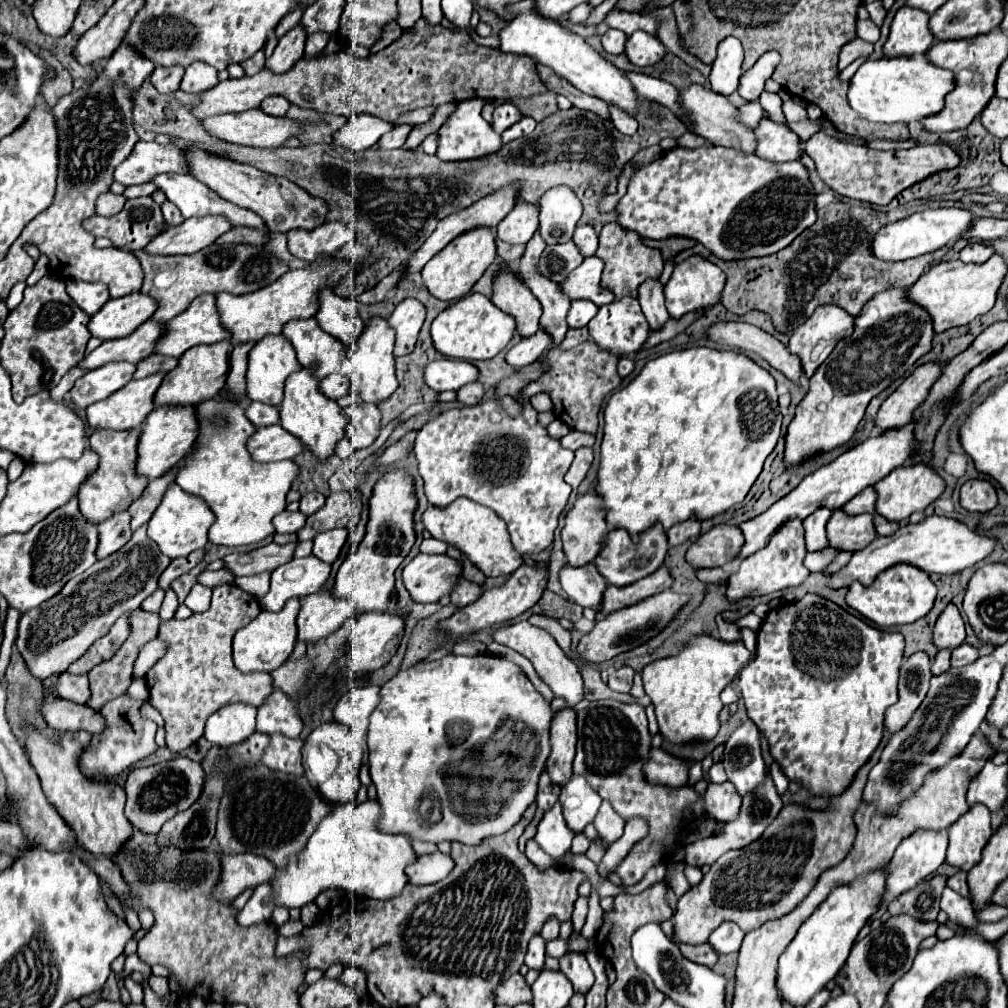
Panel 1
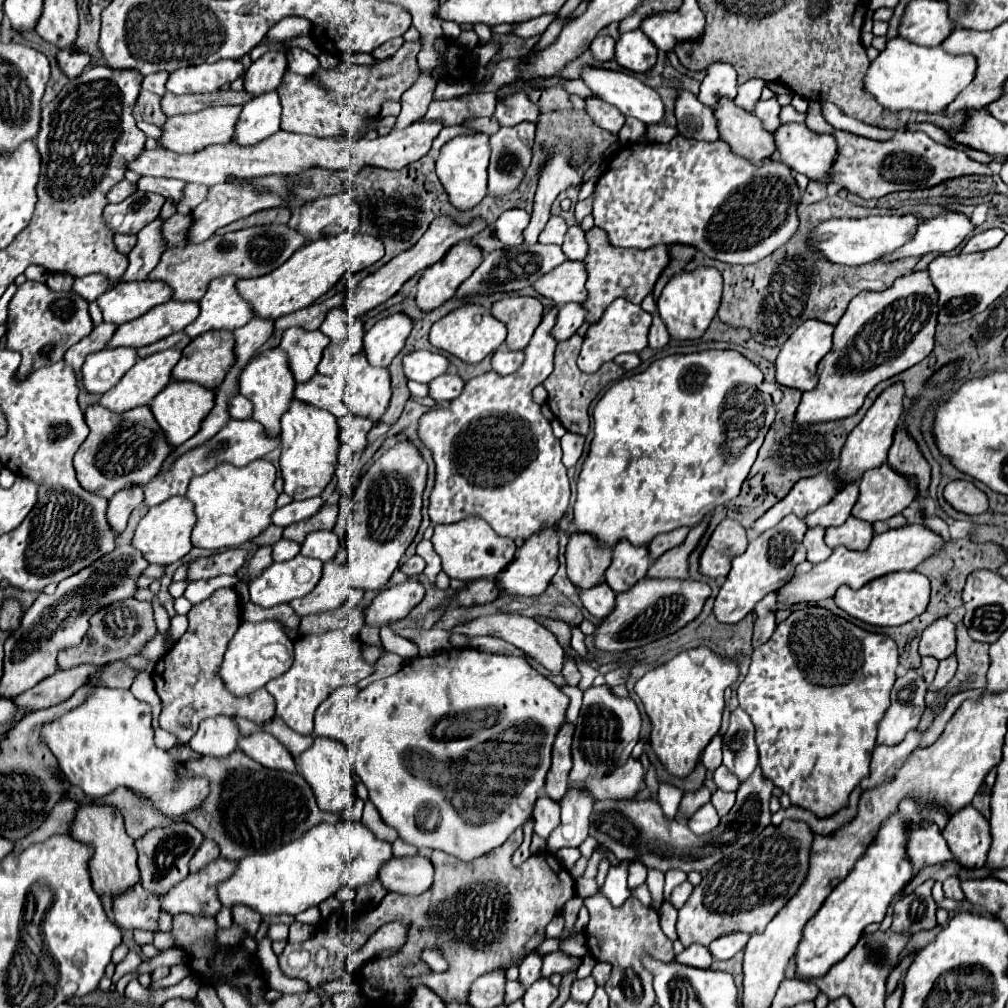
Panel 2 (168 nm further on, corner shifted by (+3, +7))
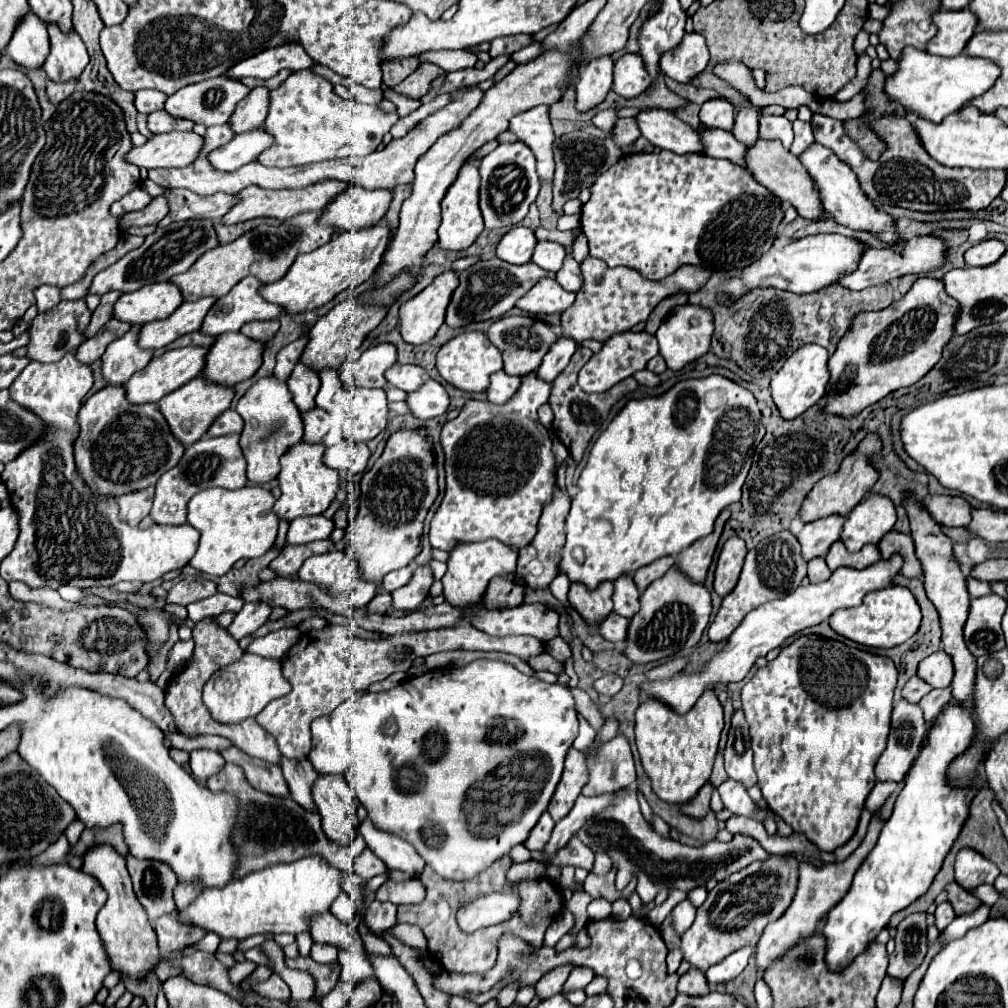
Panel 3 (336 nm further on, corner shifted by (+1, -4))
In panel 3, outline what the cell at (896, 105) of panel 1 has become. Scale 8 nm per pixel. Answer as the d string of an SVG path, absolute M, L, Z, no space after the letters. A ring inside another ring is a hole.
M909 46L901 52L897 72L885 78L885 94L917 116L931 122L941 122L945 116L961 110L969 100L987 92L997 80L997 76L999 66L991 60L971 58L967 54L959 54L955 58L941 58Z

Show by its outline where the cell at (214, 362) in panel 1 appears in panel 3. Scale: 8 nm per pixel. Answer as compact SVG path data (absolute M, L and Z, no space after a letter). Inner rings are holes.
M241 332L221 334L207 352L207 364L201 376L213 384L235 386L257 372L261 352L263 344L253 342Z

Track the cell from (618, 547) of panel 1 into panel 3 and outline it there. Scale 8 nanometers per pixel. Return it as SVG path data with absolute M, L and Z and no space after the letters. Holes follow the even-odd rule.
M623 576L621 580L615 580L615 592L613 592L613 604L615 612L631 618L639 610L639 590L633 584L631 576Z

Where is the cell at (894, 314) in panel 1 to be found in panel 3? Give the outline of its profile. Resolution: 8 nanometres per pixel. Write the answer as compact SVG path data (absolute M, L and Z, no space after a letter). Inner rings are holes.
M923 276L915 280L911 290L889 308L881 312L859 312L853 318L851 330L839 340L837 350L829 358L829 384L833 388L823 396L823 412L849 418L865 406L885 398L889 392L913 386L921 380L939 362L943 346L953 336L957 308L957 300L945 292L941 280ZM847 366L853 366L855 374L847 388L839 390L837 380L841 380Z

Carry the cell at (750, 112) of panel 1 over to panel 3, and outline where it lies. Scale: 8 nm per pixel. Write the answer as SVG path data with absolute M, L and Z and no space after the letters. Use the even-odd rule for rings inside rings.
M761 116L759 118L759 136L765 140L777 138L789 150L791 142L793 142L791 122L785 116Z

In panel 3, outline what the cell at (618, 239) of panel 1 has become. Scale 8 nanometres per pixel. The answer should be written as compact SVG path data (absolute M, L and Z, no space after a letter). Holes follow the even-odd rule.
M587 256L581 262L581 272L581 292L577 292L575 304L561 314L561 334L573 338L577 344L589 338L605 342L609 336L617 332L631 330L635 324L645 322L651 310L663 298L683 290L691 294L699 290L709 278L709 272L703 268L681 266L677 268L677 272L673 272L673 276L667 276L665 280L645 280L643 276L637 276L637 272L629 272L629 268L609 268L603 260L597 260L593 256Z

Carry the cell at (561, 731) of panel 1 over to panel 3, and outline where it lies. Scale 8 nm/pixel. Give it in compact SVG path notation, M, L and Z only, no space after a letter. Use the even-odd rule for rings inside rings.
M571 748L565 758L565 770L557 784L557 792L553 794L553 800L549 802L547 808L555 822L561 820L561 816L565 816L569 808L573 808L573 802L581 794L581 788L587 784L587 780L589 776L585 766L585 754Z

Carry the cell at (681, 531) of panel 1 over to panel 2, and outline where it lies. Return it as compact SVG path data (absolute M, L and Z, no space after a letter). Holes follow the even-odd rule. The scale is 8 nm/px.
M675 529L675 533L661 533L659 537L655 537L655 539L651 541L651 545L647 545L651 561L657 561L665 551L669 551L669 549L681 545L681 543L685 541L687 533L689 533L689 529L679 529L679 531Z

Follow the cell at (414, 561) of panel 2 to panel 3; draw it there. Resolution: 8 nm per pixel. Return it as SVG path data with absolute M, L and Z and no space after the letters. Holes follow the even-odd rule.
M407 566L407 568L401 568L401 570L395 570L395 572L389 572L385 578L383 578L383 588L387 592L393 592L401 586L405 586L413 576L413 568Z

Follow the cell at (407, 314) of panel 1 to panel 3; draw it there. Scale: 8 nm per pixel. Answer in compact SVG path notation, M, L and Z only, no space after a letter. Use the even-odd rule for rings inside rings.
M379 342L367 348L357 362L345 362L341 378L347 388L383 388L385 372L397 362L397 348L389 342Z

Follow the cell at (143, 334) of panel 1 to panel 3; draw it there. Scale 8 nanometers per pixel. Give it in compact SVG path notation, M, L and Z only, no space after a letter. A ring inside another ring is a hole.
M201 298L197 302L183 302L169 318L155 320L149 324L143 324L139 332L139 346L157 350L165 348L173 340L177 340L183 334L195 332L201 328L205 314L215 304L215 298Z

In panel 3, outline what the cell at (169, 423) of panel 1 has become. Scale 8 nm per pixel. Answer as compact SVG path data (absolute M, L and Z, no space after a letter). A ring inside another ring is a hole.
M197 376L197 378L193 378L193 382L187 382L181 388L177 388L175 392L163 396L159 400L159 410L165 416L173 436L183 446L191 446L191 444L195 444L199 438L203 438L207 434L207 430L213 424L213 420L221 412L225 412L229 408L231 400L233 400L233 388L211 384L211 382L203 380L203 376Z

